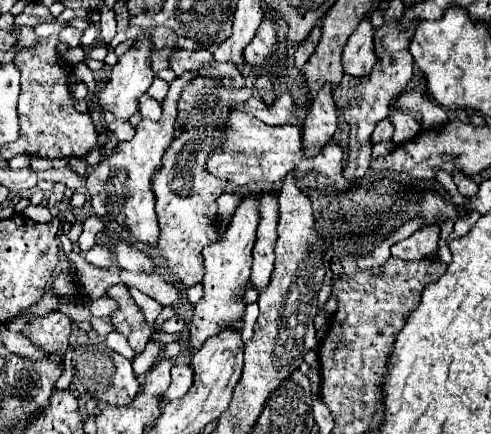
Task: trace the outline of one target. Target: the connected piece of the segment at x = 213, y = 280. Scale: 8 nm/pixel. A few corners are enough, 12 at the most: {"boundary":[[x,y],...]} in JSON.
{"boundary":[[246,197],[202,251],[204,297],[188,347],[242,331],[258,201]]}

